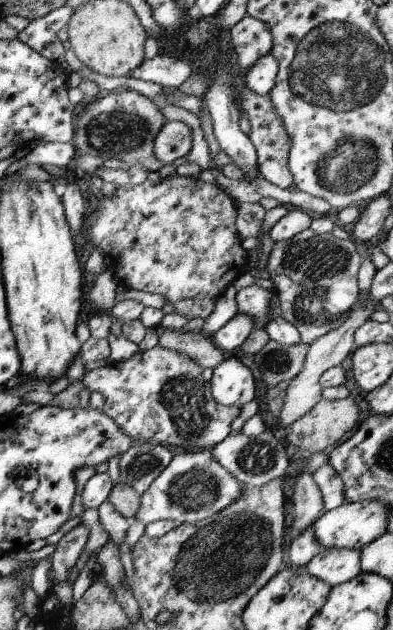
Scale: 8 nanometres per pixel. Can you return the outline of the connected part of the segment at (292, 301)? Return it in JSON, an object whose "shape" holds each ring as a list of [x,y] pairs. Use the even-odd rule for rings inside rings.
{"shape":[[[309,228],[292,238],[276,241],[271,247],[265,264],[266,272],[273,284],[273,293],[278,297],[282,318],[289,322],[298,332],[299,340],[307,346],[329,330],[338,328],[348,316],[351,304],[358,298],[356,272],[362,256],[356,252],[352,238],[338,239],[331,233],[316,234]]]}

